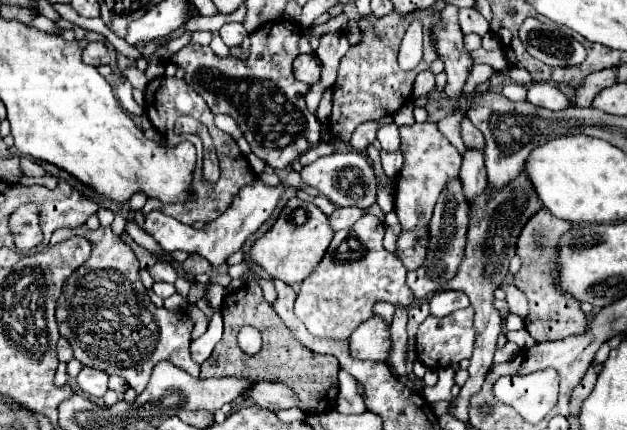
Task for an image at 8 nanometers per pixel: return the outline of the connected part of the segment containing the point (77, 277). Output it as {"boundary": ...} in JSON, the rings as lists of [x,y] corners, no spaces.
{"boundary":[[[86,224],[74,229],[56,230],[49,245],[55,245],[75,235],[88,238],[94,244],[94,250],[92,250],[90,260],[86,260],[86,264],[82,264],[70,276],[70,280],[66,280],[62,296],[58,300],[58,306],[56,306],[56,320],[58,320],[60,334],[70,340],[70,344],[74,348],[74,358],[78,358],[84,366],[102,368],[108,374],[122,376],[136,390],[136,394],[140,394],[144,390],[144,386],[148,384],[152,368],[162,360],[168,360],[174,366],[180,366],[190,376],[198,376],[200,366],[190,356],[192,320],[188,318],[188,314],[182,316],[180,312],[160,310],[152,304],[152,300],[148,298],[148,290],[144,288],[144,284],[140,280],[138,260],[136,260],[134,252],[130,250],[130,246],[126,246],[108,226],[100,226],[98,230],[90,230],[90,228],[86,228]]]}

